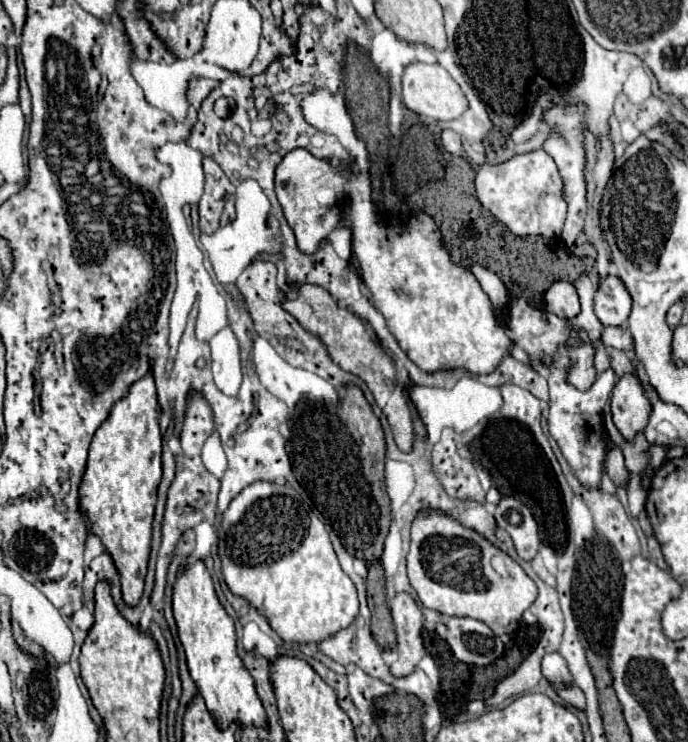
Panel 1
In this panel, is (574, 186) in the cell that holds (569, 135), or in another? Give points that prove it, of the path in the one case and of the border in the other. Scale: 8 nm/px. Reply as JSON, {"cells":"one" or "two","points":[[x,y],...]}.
{"cells":"one","points":[[576,182]]}

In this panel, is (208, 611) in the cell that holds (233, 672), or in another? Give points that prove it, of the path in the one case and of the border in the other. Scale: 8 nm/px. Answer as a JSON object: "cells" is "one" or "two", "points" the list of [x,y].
{"cells":"one","points":[[219,642]]}

